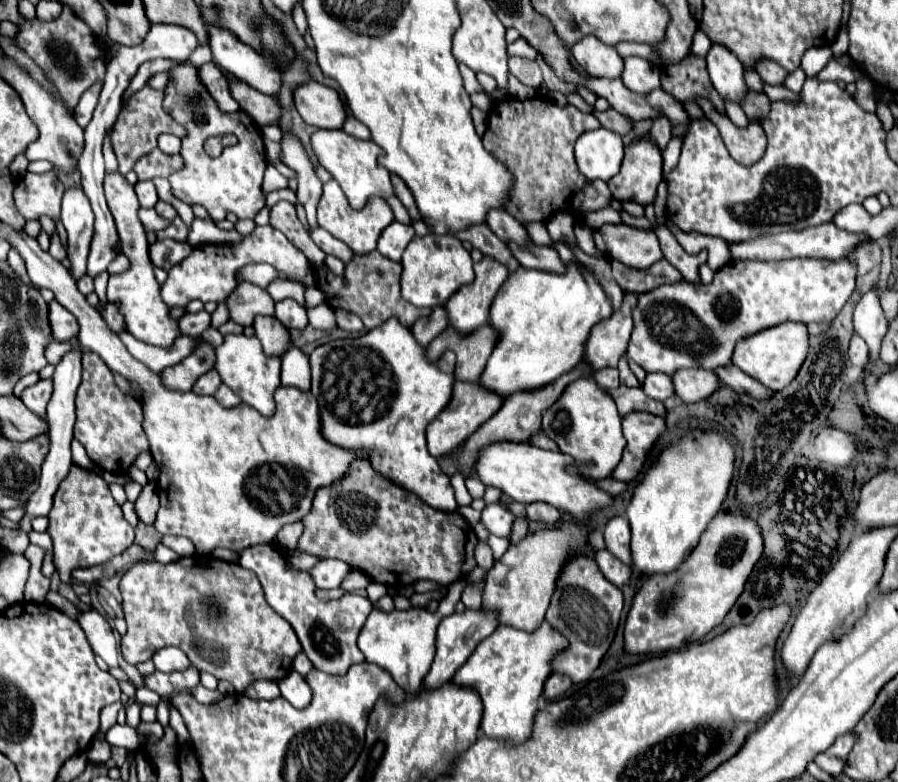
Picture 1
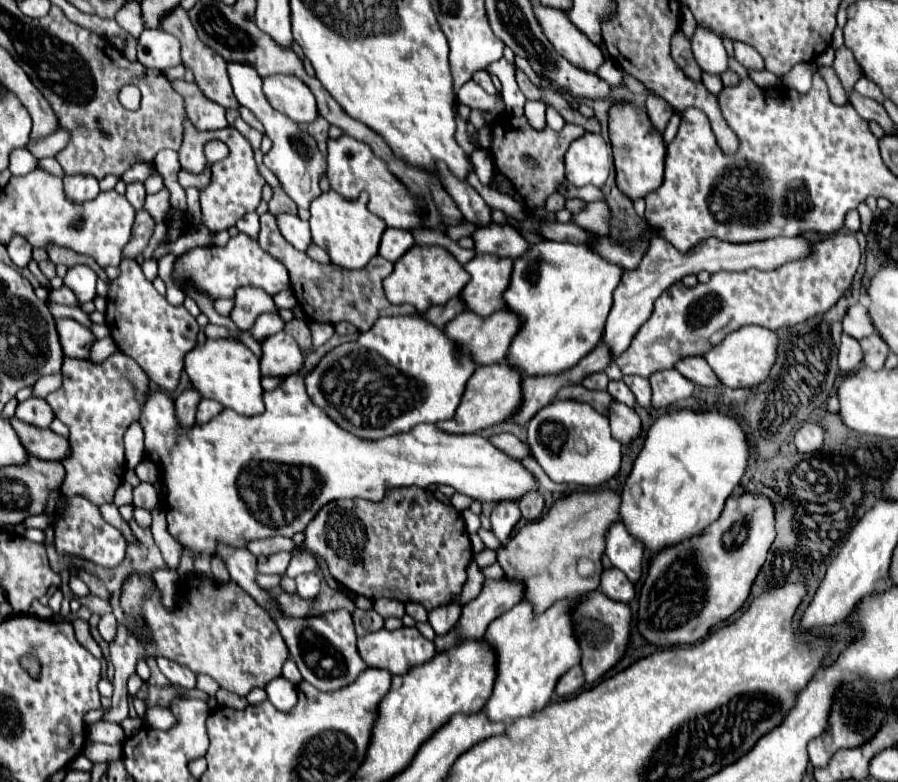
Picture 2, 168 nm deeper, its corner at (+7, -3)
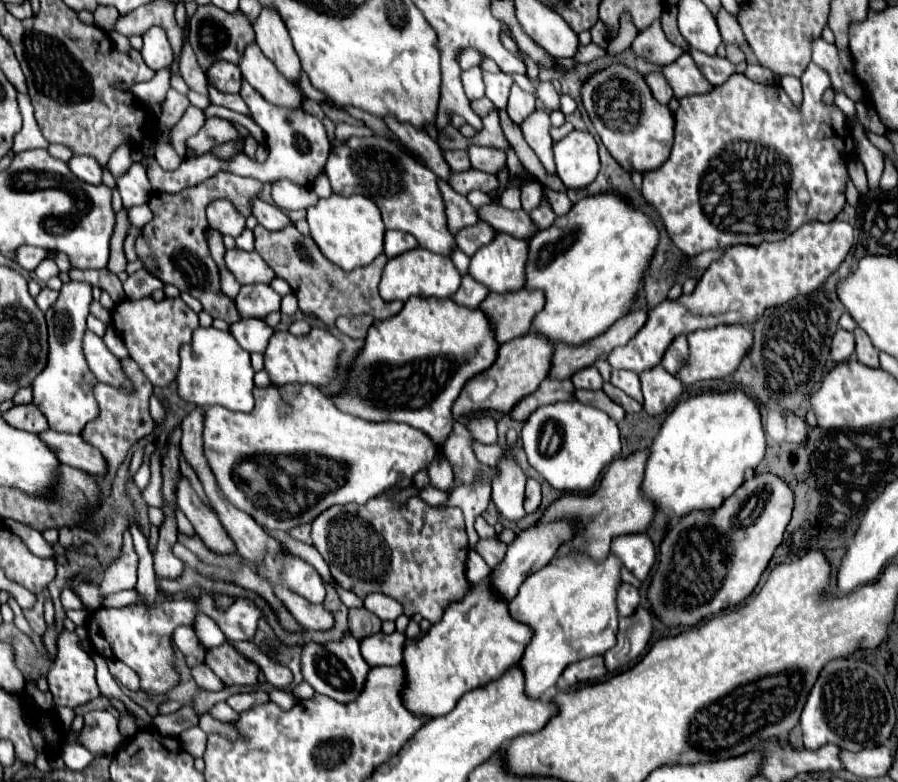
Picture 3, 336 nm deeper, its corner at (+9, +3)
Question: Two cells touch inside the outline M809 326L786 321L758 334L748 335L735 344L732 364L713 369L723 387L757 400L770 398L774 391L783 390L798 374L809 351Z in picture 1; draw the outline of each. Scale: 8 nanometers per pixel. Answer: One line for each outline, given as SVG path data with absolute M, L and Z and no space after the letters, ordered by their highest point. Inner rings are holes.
M786 321L779 326L769 327L758 334L748 335L735 344L732 365L743 371L761 385L774 391L783 390L798 374L809 351L809 326L803 323Z
M729 364L722 367L717 367L712 370L719 379L723 387L731 388L739 394L750 395L751 398L757 400L766 400L774 393L773 390L768 389L753 378L741 371L735 365Z

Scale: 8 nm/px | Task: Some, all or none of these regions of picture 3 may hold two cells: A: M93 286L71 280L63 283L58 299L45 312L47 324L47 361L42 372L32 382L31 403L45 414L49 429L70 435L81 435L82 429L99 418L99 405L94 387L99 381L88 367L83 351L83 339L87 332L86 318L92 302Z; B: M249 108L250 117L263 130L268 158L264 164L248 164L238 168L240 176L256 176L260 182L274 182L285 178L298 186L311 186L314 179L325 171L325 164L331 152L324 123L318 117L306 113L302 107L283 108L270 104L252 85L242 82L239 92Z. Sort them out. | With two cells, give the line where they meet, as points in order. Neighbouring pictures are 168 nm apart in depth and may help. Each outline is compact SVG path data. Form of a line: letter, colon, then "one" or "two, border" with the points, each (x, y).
A: one
B: one

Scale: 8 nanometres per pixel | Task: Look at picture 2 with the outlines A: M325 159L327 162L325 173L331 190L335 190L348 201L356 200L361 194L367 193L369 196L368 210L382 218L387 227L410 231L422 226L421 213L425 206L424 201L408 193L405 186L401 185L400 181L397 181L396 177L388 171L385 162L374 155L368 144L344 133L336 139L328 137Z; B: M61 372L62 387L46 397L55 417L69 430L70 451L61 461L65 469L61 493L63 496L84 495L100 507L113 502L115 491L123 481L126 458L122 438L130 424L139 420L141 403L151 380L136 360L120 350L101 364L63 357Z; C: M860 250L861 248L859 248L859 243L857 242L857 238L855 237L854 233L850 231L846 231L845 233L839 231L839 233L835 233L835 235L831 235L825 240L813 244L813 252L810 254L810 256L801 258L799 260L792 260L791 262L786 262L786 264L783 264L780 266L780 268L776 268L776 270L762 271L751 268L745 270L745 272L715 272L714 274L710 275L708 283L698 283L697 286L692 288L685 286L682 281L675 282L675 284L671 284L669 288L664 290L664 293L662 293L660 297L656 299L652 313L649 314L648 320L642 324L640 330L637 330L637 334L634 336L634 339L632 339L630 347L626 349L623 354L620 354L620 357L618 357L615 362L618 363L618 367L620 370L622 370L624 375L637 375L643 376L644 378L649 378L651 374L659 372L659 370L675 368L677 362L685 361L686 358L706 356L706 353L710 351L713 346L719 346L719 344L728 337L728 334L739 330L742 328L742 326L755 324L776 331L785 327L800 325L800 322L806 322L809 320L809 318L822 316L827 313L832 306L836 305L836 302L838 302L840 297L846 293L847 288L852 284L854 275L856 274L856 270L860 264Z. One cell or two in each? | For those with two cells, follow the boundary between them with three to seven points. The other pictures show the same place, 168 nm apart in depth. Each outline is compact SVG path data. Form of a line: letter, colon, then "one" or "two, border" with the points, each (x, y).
A: one
B: one
C: one

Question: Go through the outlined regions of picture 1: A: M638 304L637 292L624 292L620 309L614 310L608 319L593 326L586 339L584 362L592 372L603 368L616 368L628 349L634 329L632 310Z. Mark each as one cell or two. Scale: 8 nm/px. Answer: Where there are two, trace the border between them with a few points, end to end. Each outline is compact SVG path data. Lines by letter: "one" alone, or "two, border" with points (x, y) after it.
A: one

